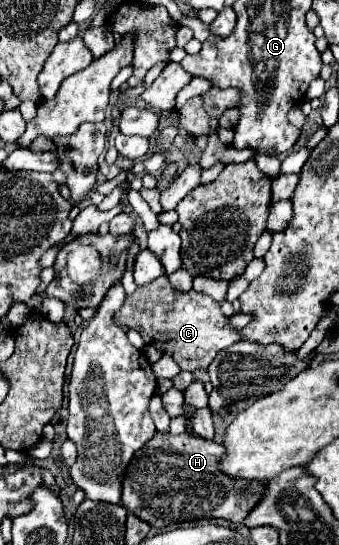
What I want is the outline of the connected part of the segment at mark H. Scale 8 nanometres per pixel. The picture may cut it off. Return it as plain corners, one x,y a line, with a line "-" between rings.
155,434
143,450
135,454
123,480
123,506
157,528
173,528
181,522
201,520
229,520
241,524
247,512
259,504
267,482
231,480
219,472
219,460
223,460
225,448
213,440
203,440
193,434

